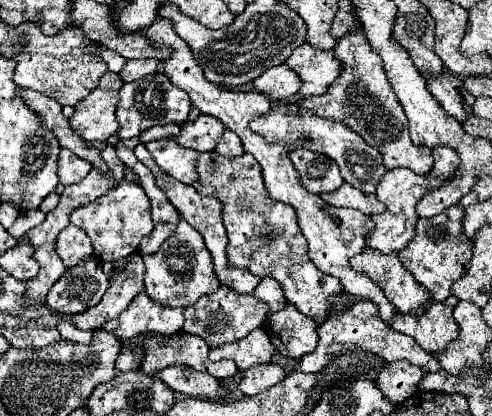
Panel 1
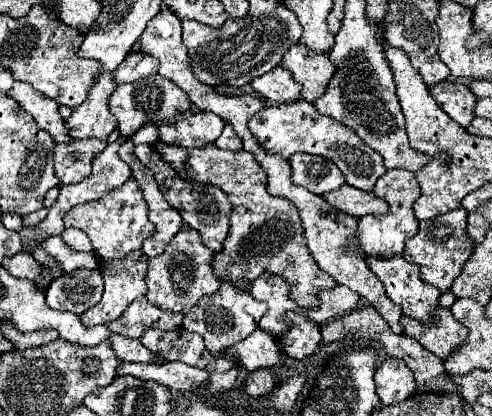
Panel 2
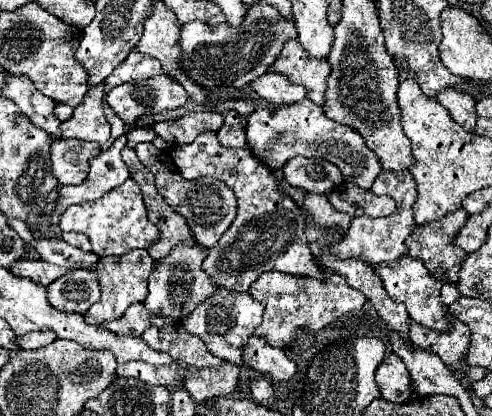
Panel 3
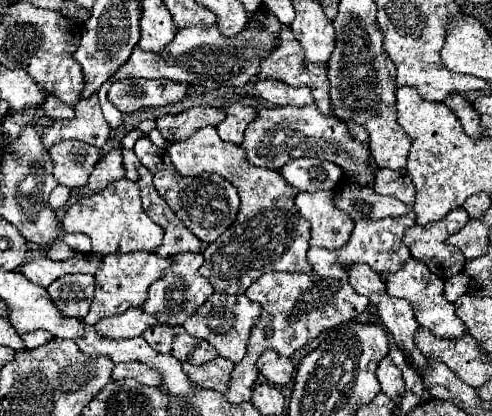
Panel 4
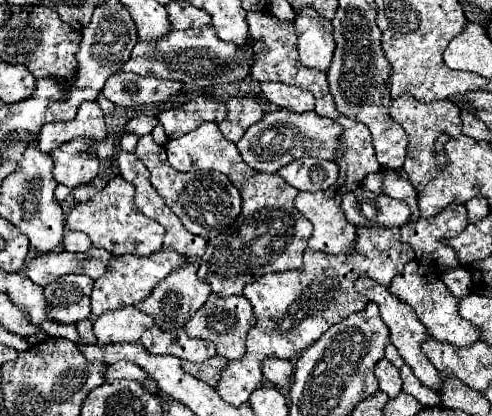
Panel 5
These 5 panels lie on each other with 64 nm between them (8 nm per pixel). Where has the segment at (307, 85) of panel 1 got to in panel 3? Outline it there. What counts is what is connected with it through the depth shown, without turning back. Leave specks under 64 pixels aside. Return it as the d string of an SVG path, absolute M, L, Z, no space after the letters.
M290 40L278 60L272 64L272 70L286 74L292 84L302 84L306 88L308 100L314 104L324 104L326 80L332 70L326 58L310 58L298 40Z

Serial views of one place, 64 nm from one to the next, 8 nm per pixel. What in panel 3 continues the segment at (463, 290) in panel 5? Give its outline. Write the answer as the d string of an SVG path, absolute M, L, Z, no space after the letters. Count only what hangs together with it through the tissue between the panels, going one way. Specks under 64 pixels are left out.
M444 284L444 286L442 286L442 296L440 296L440 300L442 300L444 306L450 306L458 296L460 296L460 292L458 292L458 288L456 288L454 284Z

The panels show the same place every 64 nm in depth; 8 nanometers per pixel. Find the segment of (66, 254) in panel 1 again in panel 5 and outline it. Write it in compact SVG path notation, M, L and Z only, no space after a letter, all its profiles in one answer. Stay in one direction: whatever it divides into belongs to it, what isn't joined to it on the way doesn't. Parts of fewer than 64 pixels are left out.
M66 230L66 232L64 232L62 246L64 246L68 252L88 252L88 250L92 248L92 242L88 240L88 236L86 236L86 234Z

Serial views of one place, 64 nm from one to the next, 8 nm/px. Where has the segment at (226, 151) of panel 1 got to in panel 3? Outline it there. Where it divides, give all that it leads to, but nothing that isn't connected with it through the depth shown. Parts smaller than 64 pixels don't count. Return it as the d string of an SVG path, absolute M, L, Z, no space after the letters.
M228 112L224 116L224 126L216 134L218 142L228 148L244 148L246 146L244 126L246 126L246 120L240 120L240 116L236 116L236 112Z

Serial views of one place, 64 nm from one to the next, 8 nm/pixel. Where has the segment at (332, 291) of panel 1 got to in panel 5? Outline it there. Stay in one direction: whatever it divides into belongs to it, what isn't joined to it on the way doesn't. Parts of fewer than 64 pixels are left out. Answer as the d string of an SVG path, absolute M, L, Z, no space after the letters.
M212 122L202 124L182 138L168 140L166 152L172 168L180 172L218 170L226 174L242 196L242 212L238 220L226 232L208 242L202 264L198 268L200 280L208 282L216 296L238 296L242 294L244 286L254 282L258 276L302 268L302 252L306 250L308 238L312 236L312 224L294 206L294 198L298 194L296 188L284 182L278 174L250 168L242 160L236 144L226 140Z

